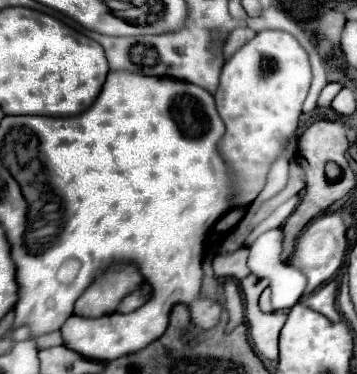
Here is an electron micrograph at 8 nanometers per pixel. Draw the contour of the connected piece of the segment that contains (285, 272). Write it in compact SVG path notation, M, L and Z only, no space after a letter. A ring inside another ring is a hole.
M274 244L274 252L260 252L260 264L250 264L250 270L270 280L272 308L290 310L290 306L300 300L306 288L306 278L300 270L282 262L280 252L282 244Z

